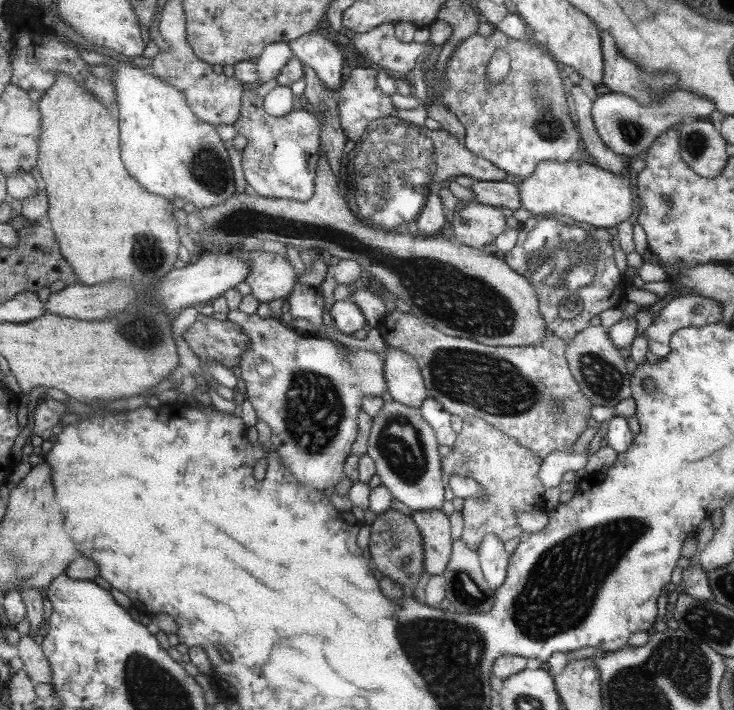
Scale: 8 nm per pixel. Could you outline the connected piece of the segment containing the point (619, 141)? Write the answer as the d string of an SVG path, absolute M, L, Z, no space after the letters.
M675 89L673 94L669 94L669 96L665 94L646 106L637 105L637 101L633 101L621 93L603 94L592 102L590 115L596 133L611 152L616 155L624 154L638 158L645 153L661 131L680 124L683 116L709 117L713 110L715 110L713 102L709 102L707 98Z

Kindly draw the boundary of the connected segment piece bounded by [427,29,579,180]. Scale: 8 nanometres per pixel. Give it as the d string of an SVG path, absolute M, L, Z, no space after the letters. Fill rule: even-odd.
M496 29L488 38L482 38L477 34L470 35L456 45L447 61L446 70L442 74L438 74L433 67L427 76L433 76L432 91L439 94L439 104L451 110L463 125L464 147L469 152L491 161L497 168L506 172L510 179L520 180L531 176L536 164L547 160L567 162L577 152L579 134L571 124L566 93L563 94L563 86L559 82L557 68L553 60L545 56L539 48L529 46L529 39L513 40ZM497 49L504 50L509 55L511 67L502 82L488 86L487 66Z

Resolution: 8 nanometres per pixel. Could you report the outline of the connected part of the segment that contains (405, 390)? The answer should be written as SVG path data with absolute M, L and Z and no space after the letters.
M387 347L384 356L386 389L393 401L419 409L427 398L417 361L409 353Z

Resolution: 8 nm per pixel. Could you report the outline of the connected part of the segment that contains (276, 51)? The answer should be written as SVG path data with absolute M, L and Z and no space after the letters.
M286 42L267 43L263 47L261 54L256 57L256 72L258 78L255 84L260 84L276 78L281 70L281 67L293 56Z

